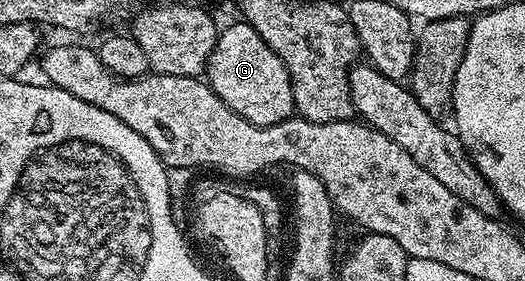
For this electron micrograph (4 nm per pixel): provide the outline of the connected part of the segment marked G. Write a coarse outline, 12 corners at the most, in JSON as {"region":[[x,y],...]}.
{"region":[[246,22],[215,38],[205,82],[257,126],[292,119],[281,58]]}

